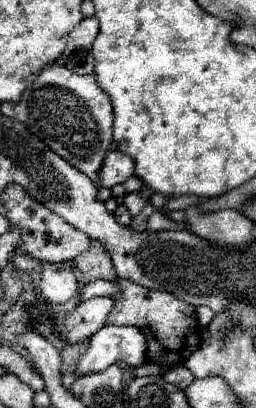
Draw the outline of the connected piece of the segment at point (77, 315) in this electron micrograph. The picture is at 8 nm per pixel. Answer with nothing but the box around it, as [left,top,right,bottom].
[65,297,113,345]

